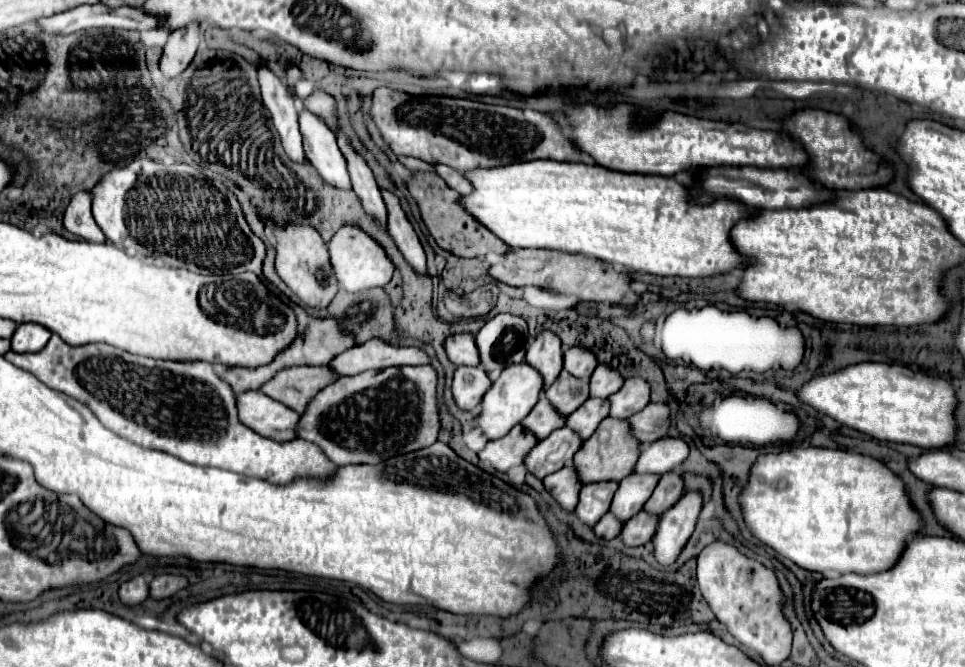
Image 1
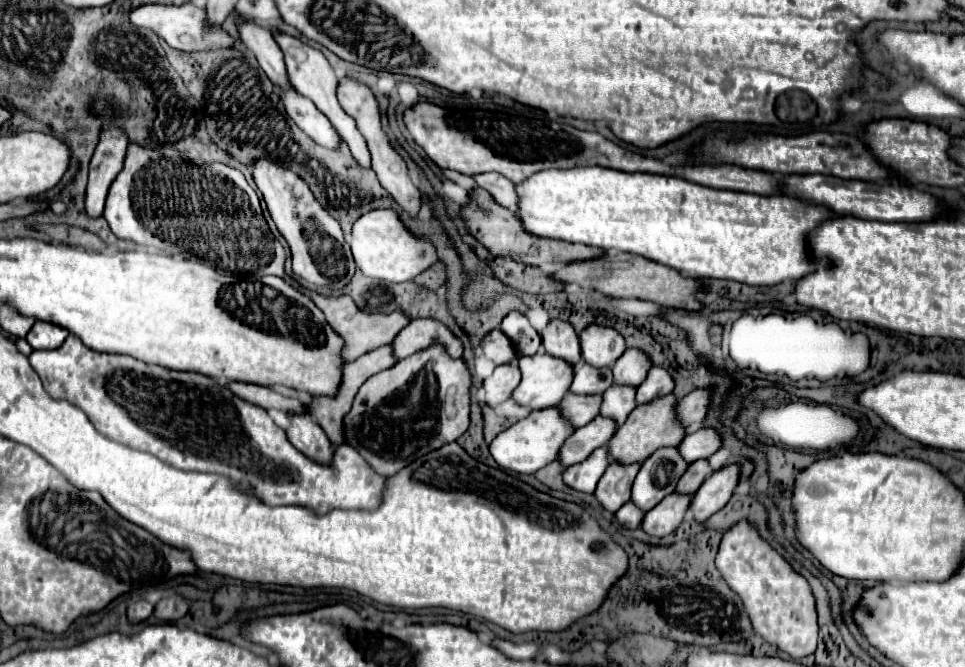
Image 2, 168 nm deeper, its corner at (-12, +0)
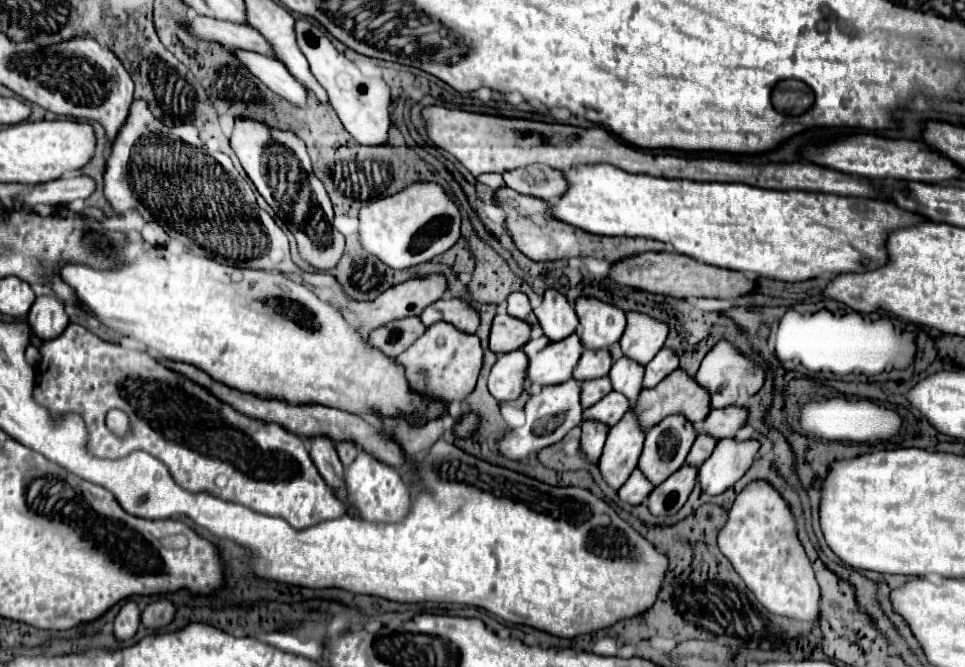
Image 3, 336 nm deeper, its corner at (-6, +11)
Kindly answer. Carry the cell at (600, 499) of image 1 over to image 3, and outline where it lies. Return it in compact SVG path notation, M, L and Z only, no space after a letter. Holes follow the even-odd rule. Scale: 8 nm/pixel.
M626 414L616 426L610 428L604 452L600 456L598 468L604 482L618 490L634 472L644 444L644 432L638 430L634 414Z

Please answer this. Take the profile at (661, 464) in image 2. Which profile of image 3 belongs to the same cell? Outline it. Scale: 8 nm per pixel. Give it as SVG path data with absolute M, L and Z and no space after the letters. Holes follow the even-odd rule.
M682 416L664 418L646 434L638 462L640 472L652 482L652 486L658 486L684 464L694 440L694 426Z

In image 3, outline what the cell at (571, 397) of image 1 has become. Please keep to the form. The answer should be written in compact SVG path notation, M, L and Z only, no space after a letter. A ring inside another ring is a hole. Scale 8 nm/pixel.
M584 350L578 366L574 368L574 380L584 382L592 378L602 378L608 374L612 366L612 358L608 350Z

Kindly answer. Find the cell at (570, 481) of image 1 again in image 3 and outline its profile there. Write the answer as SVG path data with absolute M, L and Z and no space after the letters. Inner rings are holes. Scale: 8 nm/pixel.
M584 422L582 424L582 440L580 440L580 454L586 462L596 464L604 442L608 436L608 426L602 426L600 422Z

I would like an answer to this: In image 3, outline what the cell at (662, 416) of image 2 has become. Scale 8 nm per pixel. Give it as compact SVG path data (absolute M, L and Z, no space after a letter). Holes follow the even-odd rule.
M676 368L658 386L648 388L648 390L646 388L640 390L640 396L638 396L632 412L636 414L638 426L646 432L652 426L660 424L666 416L672 416L672 414L682 414L688 422L692 422L696 426L702 422L702 418L706 418L706 412L710 412L710 406L708 406L708 394L694 382L694 378L684 374L684 370Z

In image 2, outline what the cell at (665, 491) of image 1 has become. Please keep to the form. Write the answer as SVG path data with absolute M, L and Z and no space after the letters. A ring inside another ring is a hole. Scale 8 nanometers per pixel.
M700 459L700 461L694 461L688 471L682 475L682 479L678 481L678 487L676 491L678 493L690 493L694 495L698 491L698 487L714 473L714 469L708 465L706 459Z

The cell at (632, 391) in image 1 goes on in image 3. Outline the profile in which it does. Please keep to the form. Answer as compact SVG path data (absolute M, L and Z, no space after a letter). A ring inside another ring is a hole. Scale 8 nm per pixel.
M662 348L652 362L646 364L646 372L644 372L644 388L654 388L660 380L664 380L672 370L678 368L678 358L672 350Z

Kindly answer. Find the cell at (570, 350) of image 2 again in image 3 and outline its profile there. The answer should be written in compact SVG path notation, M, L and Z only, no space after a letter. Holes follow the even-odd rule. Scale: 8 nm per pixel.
M546 290L544 302L538 310L534 310L534 314L540 322L540 328L552 342L568 338L578 328L574 306L570 306L568 300L556 290Z

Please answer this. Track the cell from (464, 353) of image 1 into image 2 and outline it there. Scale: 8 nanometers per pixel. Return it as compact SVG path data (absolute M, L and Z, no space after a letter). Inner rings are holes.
M494 329L486 335L486 345L484 345L484 355L494 361L496 365L502 363L510 363L516 357L516 349L512 349L512 341L508 341L508 337L504 337L504 333L500 329Z

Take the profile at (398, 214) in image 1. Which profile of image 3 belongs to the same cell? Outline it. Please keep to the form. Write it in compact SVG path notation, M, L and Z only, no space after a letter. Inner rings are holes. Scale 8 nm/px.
M310 18L296 22L296 34L298 34L298 46L310 62L310 70L314 72L316 80L326 88L330 106L336 110L340 122L350 132L350 136L366 146L386 146L390 130L390 116L388 116L390 90L386 82L380 78L366 78L356 68L356 64L352 64L348 58L344 58L344 54L340 54L332 46L328 36L322 32L322 26L310 22Z

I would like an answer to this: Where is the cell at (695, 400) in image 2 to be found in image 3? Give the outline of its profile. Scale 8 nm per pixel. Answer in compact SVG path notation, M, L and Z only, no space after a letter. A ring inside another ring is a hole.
M718 342L720 346L714 346L706 354L706 358L700 364L700 370L696 372L694 380L698 386L708 390L710 394L710 408L726 408L732 404L738 404L744 396L752 396L760 390L764 384L764 370L758 368L754 362L746 360L736 348L732 348L728 342Z

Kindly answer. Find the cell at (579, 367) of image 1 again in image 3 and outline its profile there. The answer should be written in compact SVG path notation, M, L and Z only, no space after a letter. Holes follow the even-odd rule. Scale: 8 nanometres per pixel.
M580 298L574 308L582 326L580 340L586 348L608 348L624 334L626 316L620 308L604 304L596 298Z

